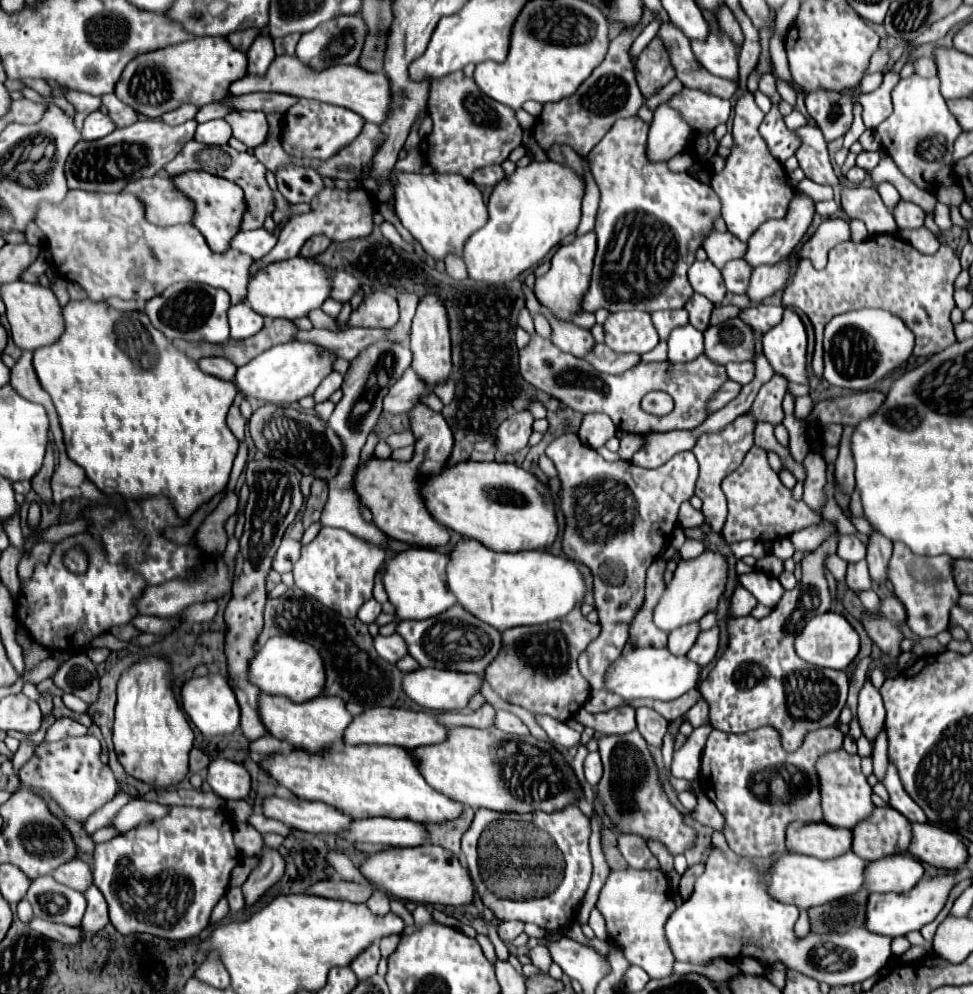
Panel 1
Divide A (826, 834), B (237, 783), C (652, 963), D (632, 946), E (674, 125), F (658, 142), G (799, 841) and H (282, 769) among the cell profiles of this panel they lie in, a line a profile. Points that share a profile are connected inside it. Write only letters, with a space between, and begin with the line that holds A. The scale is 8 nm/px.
A G
B
C D
E F
H

